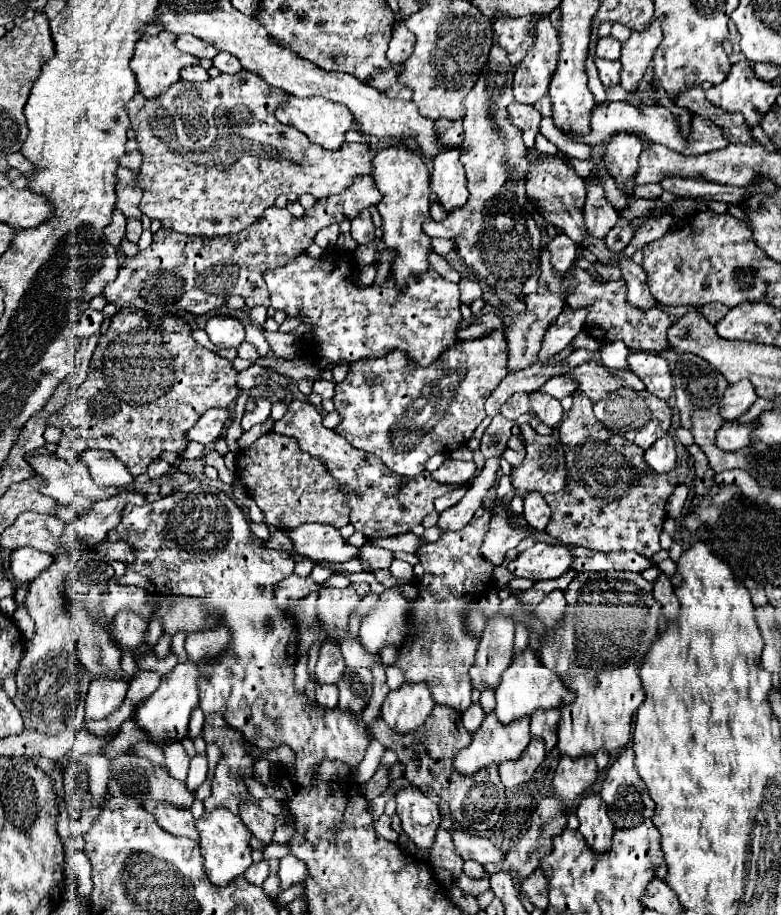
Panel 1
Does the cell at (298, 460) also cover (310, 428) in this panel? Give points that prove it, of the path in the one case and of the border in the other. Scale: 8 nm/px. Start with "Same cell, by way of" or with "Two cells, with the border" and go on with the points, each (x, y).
Two cells, with the border (274, 431), (288, 437), (294, 437), (298, 441), (298, 445), (306, 453), (312, 455), (312, 457), (320, 459), (334, 477)

